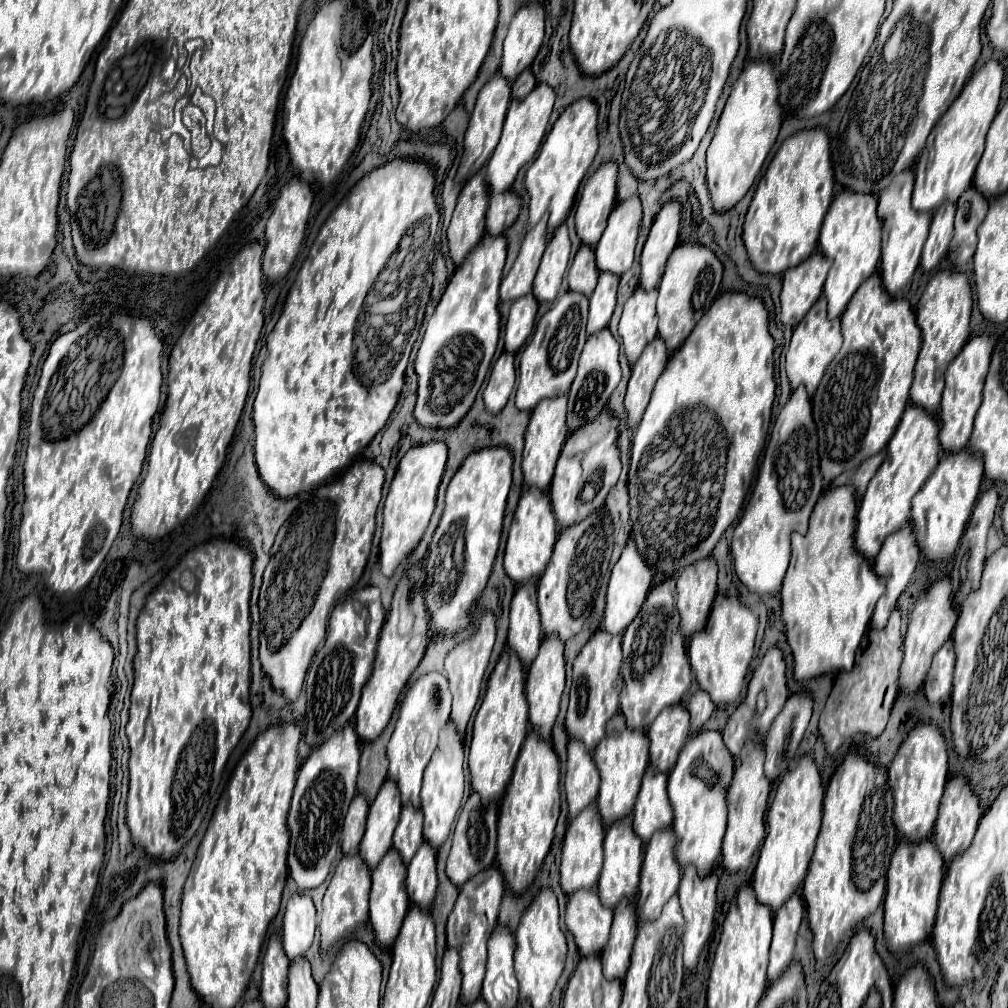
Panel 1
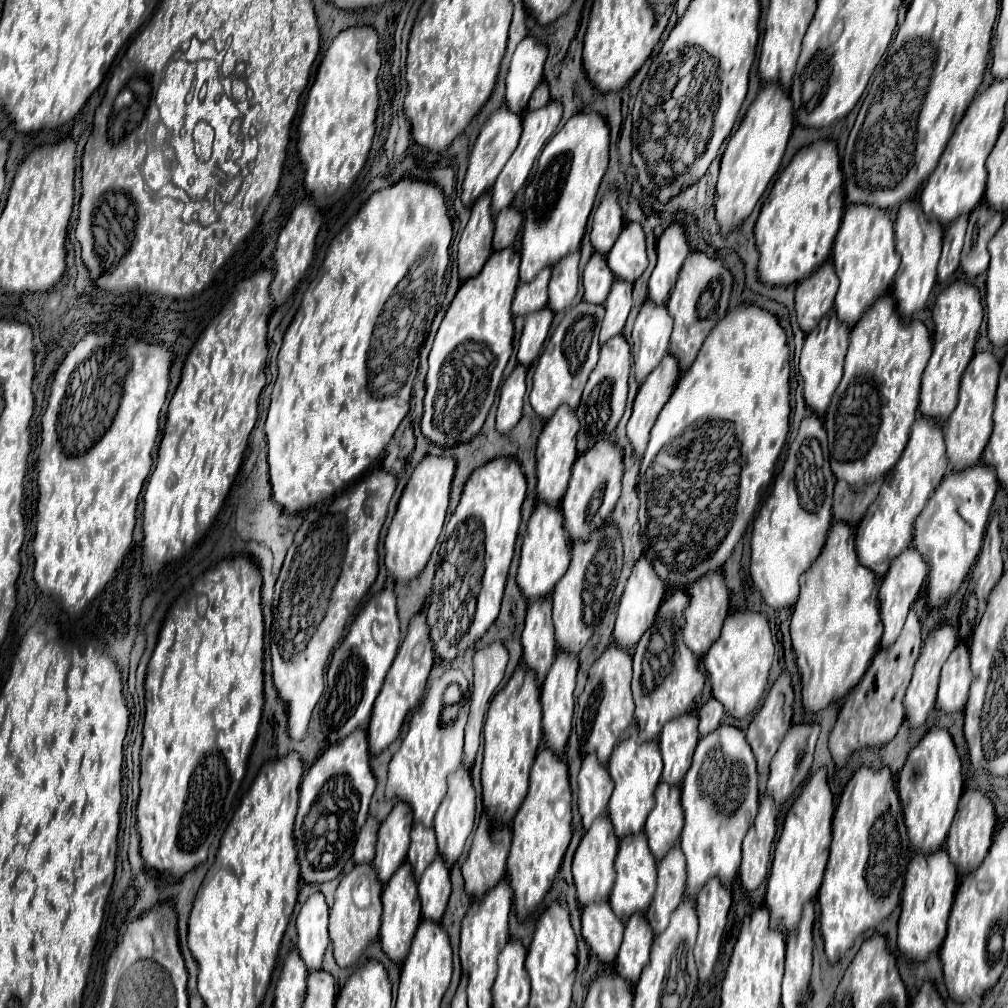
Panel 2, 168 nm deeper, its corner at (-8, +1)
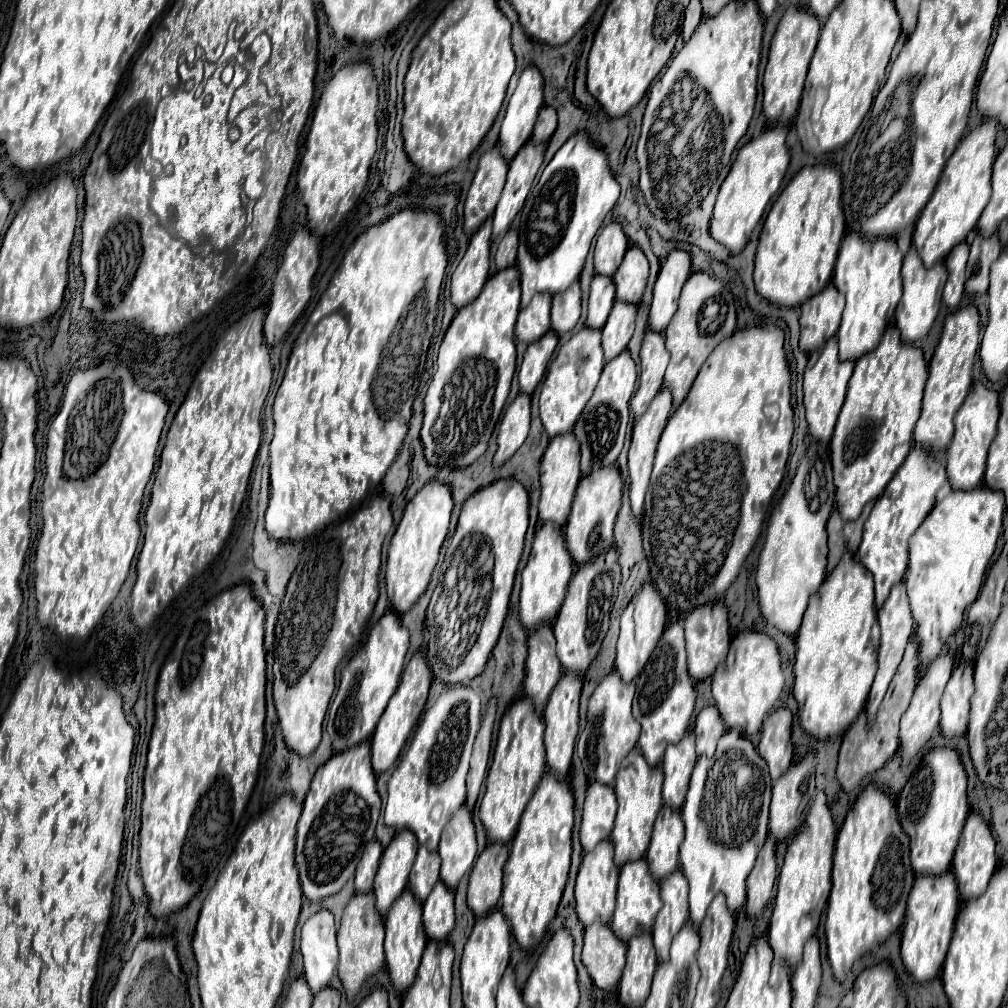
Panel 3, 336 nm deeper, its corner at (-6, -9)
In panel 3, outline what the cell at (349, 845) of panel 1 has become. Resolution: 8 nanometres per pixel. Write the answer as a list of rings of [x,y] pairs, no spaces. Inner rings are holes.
[[[374,839],[370,843],[366,843],[364,853],[356,865],[356,875],[354,875],[354,885],[356,885],[356,893],[364,893],[364,891],[372,891],[372,881],[374,875],[378,871],[378,861],[382,855],[382,845]]]

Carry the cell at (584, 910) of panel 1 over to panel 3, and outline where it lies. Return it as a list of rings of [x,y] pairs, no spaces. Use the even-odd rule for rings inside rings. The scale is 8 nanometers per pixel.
[[[594,921],[590,927],[586,927],[584,931],[584,949],[582,949],[582,963],[586,965],[594,985],[598,989],[610,991],[616,987],[616,983],[620,981],[620,971],[624,969],[626,963],[626,943],[622,943],[608,925]]]

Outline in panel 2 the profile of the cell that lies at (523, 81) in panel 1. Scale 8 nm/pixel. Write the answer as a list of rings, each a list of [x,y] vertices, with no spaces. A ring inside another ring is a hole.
[[[542,81],[542,83],[538,85],[538,89],[532,93],[532,99],[530,99],[530,103],[528,103],[528,109],[534,111],[534,109],[540,109],[542,105],[548,105],[548,103],[550,103],[548,85],[546,85],[546,81]]]

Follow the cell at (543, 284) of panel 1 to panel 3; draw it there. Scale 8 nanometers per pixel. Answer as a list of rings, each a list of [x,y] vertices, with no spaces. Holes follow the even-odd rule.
[[[574,281],[566,291],[552,297],[552,329],[558,333],[570,331],[580,317],[580,285]]]

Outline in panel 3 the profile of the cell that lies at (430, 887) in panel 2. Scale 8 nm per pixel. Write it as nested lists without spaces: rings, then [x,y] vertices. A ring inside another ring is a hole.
[[[438,881],[432,893],[424,901],[422,915],[426,933],[430,939],[444,941],[454,929],[454,889]]]

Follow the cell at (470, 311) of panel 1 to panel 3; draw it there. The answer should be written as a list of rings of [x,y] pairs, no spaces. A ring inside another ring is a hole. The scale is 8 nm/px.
[[[510,265],[484,283],[480,295],[468,303],[468,307],[458,309],[452,319],[440,351],[438,351],[438,369],[432,377],[424,399],[424,425],[422,425],[422,443],[426,461],[436,467],[468,467],[474,463],[486,449],[488,439],[500,419],[502,407],[506,403],[510,381],[516,369],[516,347],[514,347],[514,323],[520,309],[520,273],[516,265]]]

